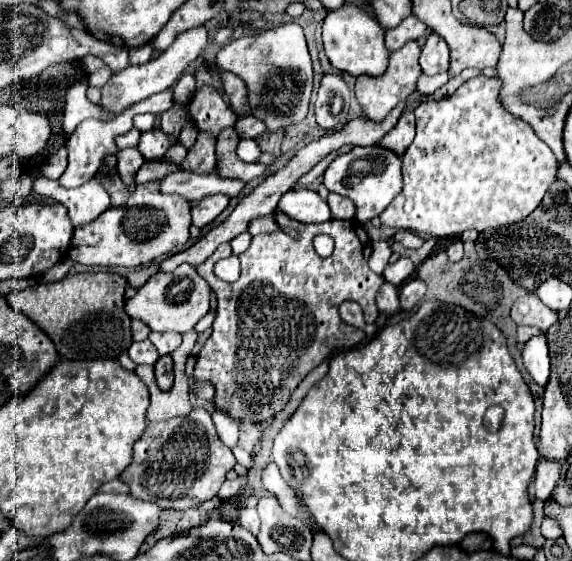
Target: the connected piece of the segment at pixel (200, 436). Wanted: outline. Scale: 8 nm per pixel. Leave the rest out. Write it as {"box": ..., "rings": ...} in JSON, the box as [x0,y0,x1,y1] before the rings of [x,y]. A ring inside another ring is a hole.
{"box":[120,408,234,510],"rings":[[[194,408],[188,416],[148,422],[144,434],[134,444],[132,462],[120,474],[120,480],[128,484],[130,496],[138,500],[156,502],[160,508],[186,510],[214,498],[234,462],[232,452],[218,438],[210,414],[204,408]]]}

